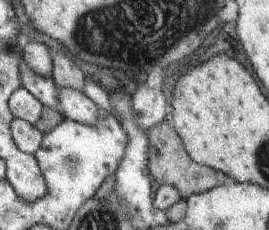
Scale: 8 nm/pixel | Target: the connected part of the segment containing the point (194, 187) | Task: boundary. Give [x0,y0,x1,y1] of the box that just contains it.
[149,120,230,198]

